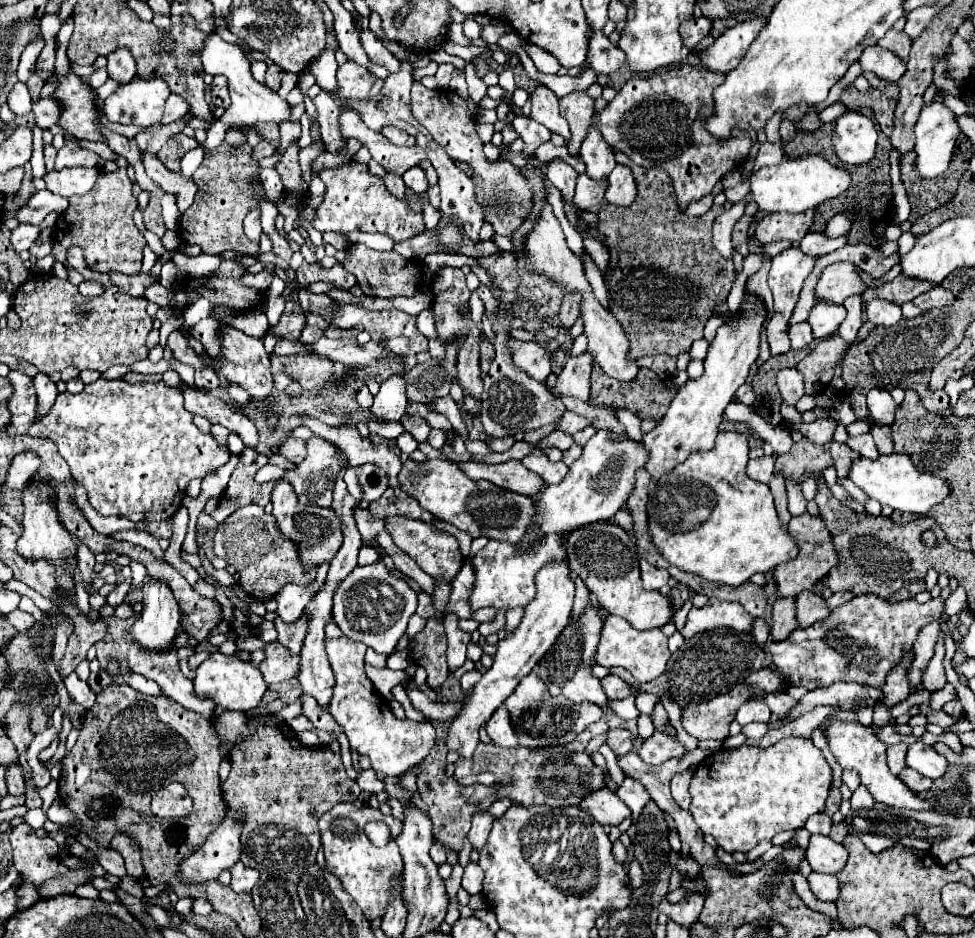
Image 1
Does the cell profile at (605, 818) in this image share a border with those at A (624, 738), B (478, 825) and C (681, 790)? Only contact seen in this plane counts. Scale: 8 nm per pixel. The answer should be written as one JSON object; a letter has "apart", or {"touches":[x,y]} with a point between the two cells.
{"A":"apart","B":"apart","C":"apart"}

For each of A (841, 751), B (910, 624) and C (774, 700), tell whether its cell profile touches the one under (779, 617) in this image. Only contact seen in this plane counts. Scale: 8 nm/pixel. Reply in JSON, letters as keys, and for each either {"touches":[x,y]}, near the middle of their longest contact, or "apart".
{"A":"apart","B":{"touches":[784,637]},"C":"apart"}

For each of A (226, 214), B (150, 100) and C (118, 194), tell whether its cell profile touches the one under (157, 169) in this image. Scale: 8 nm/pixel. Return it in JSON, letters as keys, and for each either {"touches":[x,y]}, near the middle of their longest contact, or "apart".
{"A":{"touches":[195,195]},"B":"apart","C":"apart"}

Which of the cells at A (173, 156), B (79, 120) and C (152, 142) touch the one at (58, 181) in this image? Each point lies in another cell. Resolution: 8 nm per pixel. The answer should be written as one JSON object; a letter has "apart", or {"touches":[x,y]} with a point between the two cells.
{"A":"apart","B":"apart","C":"apart"}

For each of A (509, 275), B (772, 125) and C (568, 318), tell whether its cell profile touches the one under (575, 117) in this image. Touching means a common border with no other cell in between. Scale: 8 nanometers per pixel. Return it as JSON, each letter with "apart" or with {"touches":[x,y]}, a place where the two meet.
{"A":"apart","B":"apart","C":"apart"}

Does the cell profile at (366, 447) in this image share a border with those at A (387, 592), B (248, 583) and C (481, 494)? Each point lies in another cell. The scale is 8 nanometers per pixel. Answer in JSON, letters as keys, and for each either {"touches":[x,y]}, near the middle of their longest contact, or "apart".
{"A":"apart","B":"apart","C":{"touches":[397,475]}}

